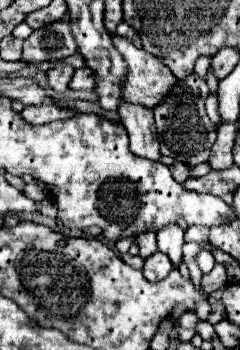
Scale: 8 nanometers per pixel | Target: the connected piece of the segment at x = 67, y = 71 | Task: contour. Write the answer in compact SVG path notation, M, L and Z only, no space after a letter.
M61 62L61 64L57 64L55 68L51 68L49 72L47 72L47 76L49 76L49 86L55 90L55 92L65 92L67 90L67 86L69 86L69 80L71 80L71 76L73 76L73 72L75 72L75 68L71 66L71 64L65 64L65 62Z

